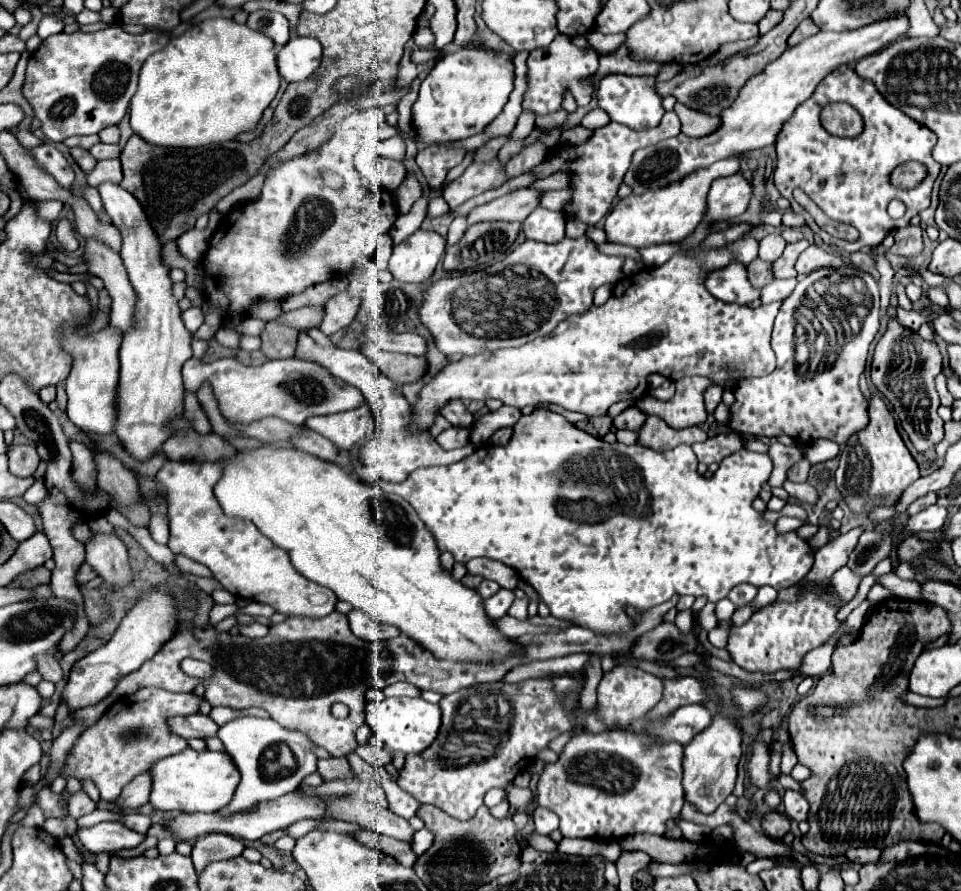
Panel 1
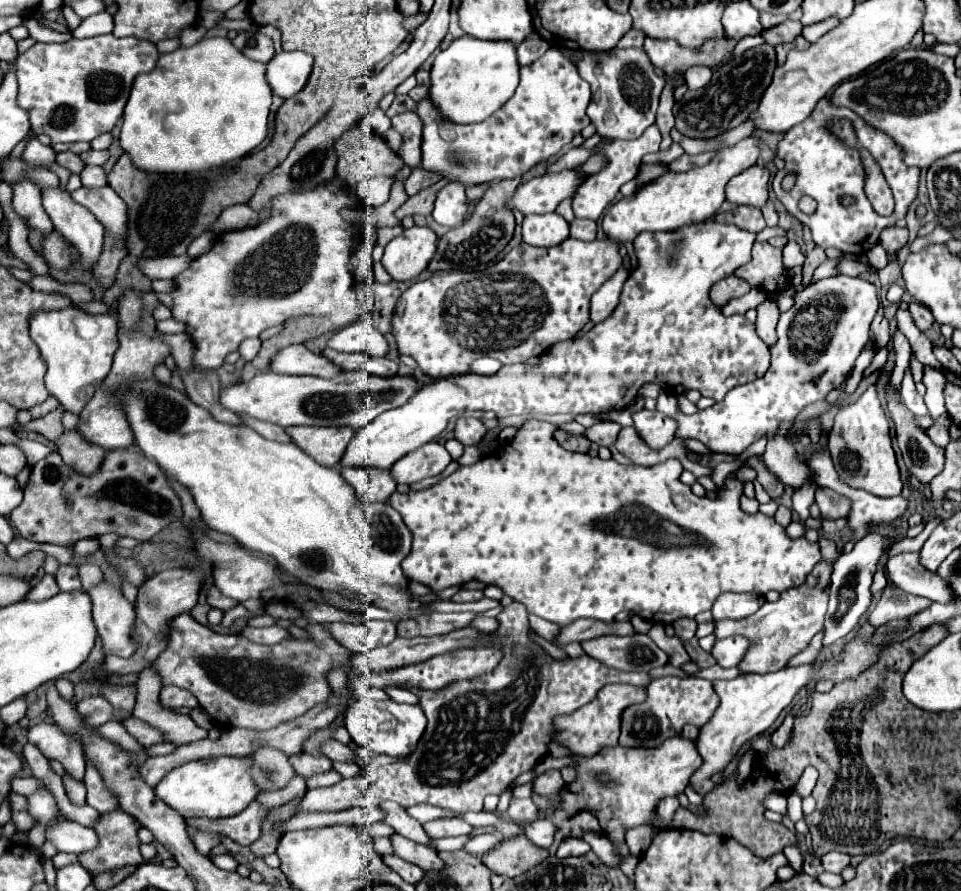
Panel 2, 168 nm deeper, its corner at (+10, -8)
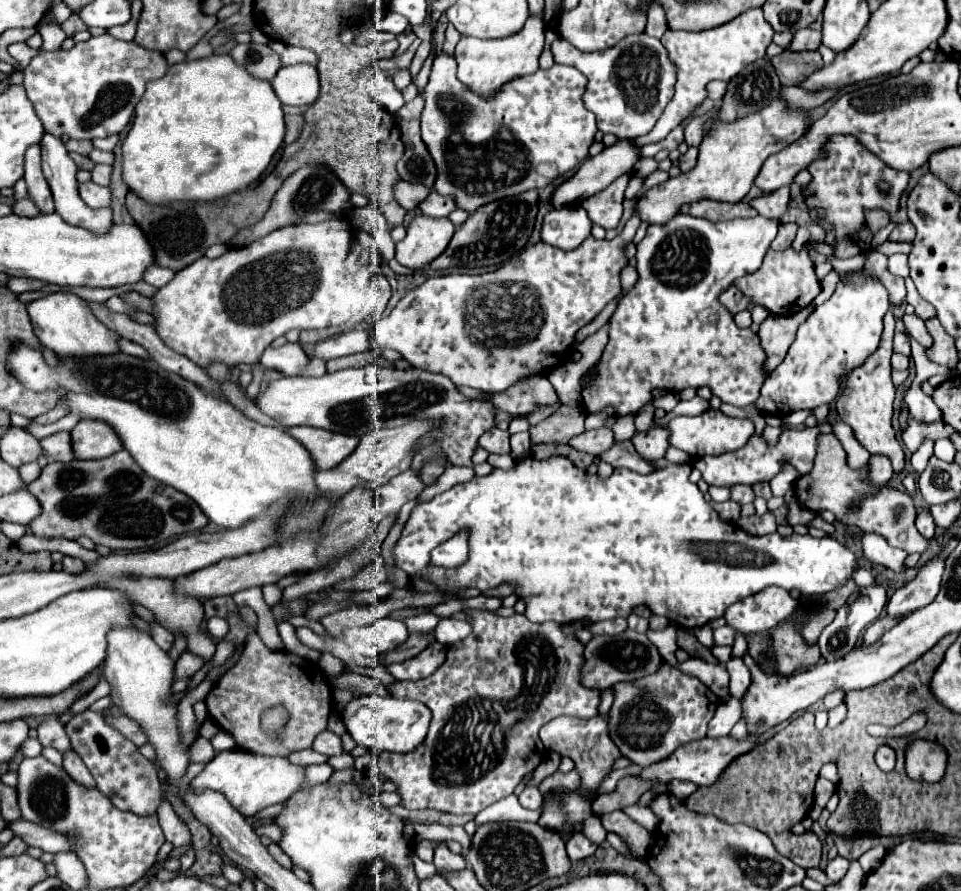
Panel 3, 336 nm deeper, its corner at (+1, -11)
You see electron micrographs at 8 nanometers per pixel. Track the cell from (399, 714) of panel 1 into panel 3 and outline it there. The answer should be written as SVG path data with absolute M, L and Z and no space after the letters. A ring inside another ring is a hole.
M376 693L352 699L350 705L346 705L346 709L342 711L342 721L358 745L372 751L390 751L390 753L414 751L422 743L422 739L426 739L430 719L432 715L424 707L424 703L395 697L384 699Z

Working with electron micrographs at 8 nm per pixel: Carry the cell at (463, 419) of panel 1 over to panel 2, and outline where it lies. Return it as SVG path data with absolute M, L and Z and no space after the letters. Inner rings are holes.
M459 418L457 420L455 438L463 446L477 446L483 442L485 436L487 436L487 428L481 420L477 420L477 418Z

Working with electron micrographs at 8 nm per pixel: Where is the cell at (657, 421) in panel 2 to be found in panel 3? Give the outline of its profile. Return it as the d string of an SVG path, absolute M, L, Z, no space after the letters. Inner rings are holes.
M656 427L650 431L638 431L634 433L634 437L630 439L636 447L636 451L650 459L650 461L658 461L666 455L668 447L670 447L670 431L666 431L664 427Z

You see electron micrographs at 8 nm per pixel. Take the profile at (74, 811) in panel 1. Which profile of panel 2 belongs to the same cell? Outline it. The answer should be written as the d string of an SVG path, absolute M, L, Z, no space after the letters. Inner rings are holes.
M65 772L65 776L63 776L63 786L65 786L65 792L67 792L67 796L71 798L71 802L73 804L85 804L85 784L83 784L83 780L73 780L67 772Z

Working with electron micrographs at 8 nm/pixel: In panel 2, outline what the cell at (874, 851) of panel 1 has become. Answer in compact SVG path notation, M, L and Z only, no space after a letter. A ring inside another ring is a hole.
M829 852L829 854L825 854L821 858L821 866L827 872L839 874L845 866L849 866L849 856L847 854L841 854L841 852Z

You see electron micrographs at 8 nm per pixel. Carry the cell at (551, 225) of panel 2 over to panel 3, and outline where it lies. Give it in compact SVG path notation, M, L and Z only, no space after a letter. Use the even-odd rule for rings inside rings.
M580 205L562 207L558 211L546 213L542 221L542 241L558 249L574 249L582 239L590 235L592 221Z

